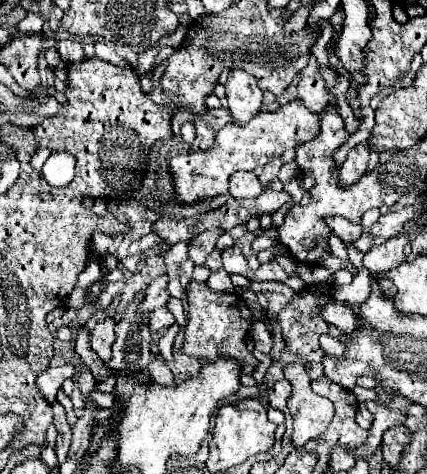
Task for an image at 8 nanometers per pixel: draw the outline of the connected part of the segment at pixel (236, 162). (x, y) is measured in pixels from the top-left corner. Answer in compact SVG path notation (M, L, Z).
M290 100L280 106L276 112L258 112L246 126L242 124L226 124L216 132L216 140L212 148L204 152L188 152L170 156L170 172L174 176L176 198L184 204L192 204L198 200L210 200L218 194L226 192L228 178L238 170L256 170L256 166L266 166L274 158L282 156L284 150L298 148L300 144L312 140L320 132L320 116L314 116L302 100Z

